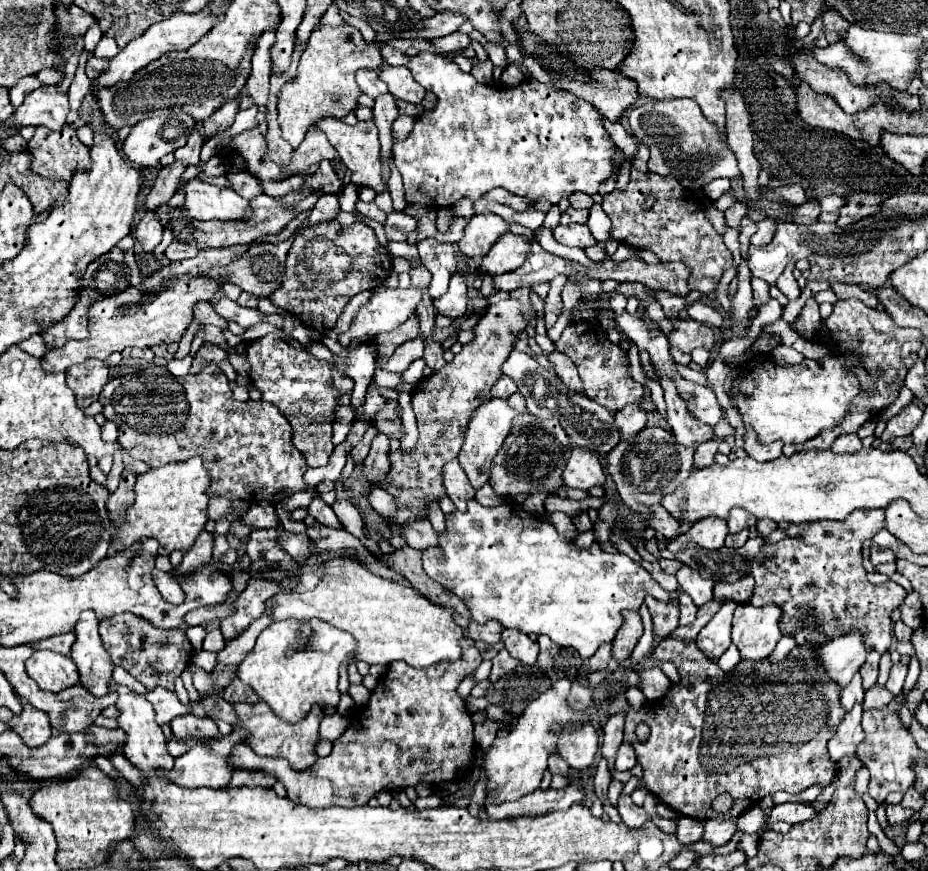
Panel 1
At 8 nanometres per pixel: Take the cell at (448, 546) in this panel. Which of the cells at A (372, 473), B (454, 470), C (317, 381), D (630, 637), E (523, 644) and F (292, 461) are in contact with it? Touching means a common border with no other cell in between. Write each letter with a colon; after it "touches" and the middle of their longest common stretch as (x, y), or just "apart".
A: apart
B: touches (466, 506)
C: apart
D: touches (623, 621)
E: touches (518, 629)
F: apart

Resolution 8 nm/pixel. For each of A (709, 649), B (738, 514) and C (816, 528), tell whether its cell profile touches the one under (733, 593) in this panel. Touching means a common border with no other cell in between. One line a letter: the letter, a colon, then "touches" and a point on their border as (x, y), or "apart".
A: touches (729, 600)
B: apart
C: touches (753, 587)

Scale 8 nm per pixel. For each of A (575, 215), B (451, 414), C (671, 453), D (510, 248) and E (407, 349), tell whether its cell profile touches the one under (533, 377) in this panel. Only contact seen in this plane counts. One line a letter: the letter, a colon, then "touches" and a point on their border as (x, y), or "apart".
A: apart
B: touches (505, 360)
C: touches (612, 448)
D: apart
E: apart

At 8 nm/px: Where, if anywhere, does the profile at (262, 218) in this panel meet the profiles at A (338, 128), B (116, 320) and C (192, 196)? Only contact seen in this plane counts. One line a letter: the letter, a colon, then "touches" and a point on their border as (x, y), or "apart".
A: apart
B: touches (224, 247)
C: touches (225, 220)

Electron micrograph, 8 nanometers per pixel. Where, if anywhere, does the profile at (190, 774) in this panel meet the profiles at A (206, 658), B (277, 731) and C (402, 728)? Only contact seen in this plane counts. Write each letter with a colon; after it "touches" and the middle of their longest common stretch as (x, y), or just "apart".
A: apart
B: touches (247, 730)
C: touches (231, 751)

